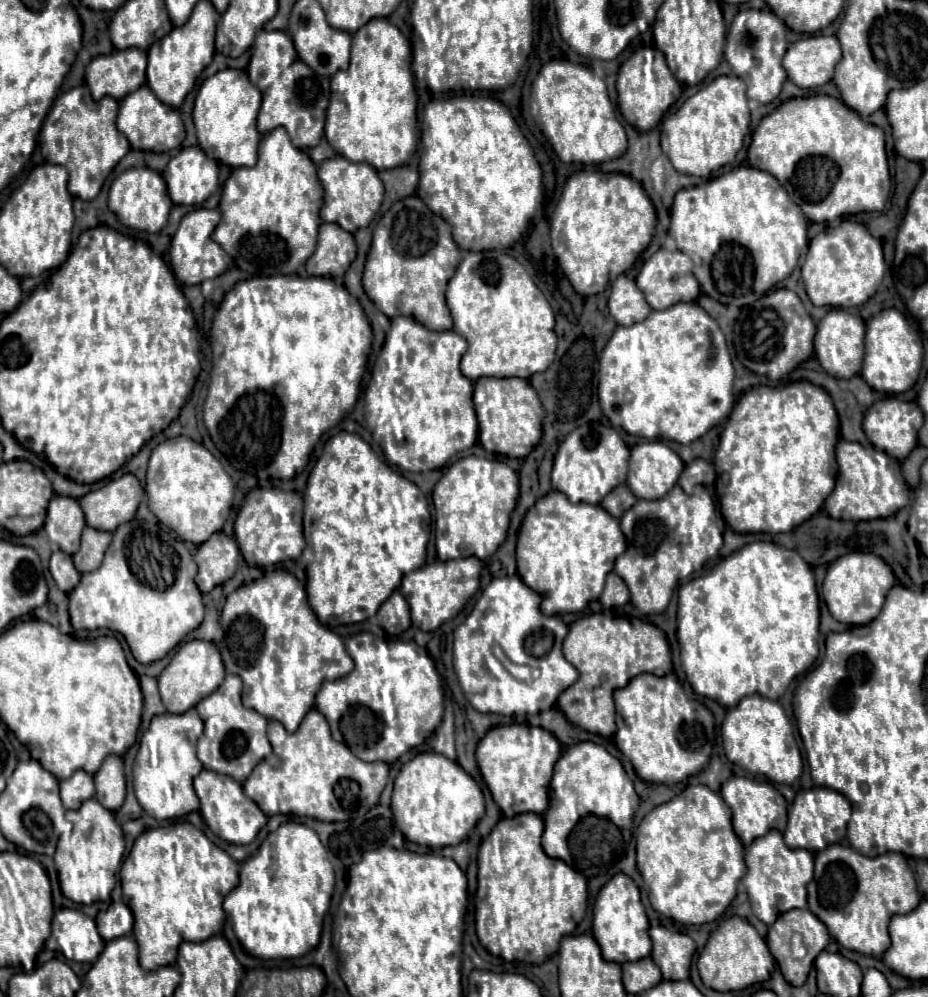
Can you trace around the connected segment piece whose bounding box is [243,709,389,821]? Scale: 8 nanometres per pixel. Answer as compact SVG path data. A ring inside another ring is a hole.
M311 709L309 715L301 721L301 727L295 733L287 733L285 727L277 721L269 721L267 737L273 747L273 753L279 757L281 765L273 767L267 761L257 763L249 779L243 783L245 795L251 797L265 815L299 815L299 817L315 817L319 821L347 821L355 815L353 809L345 809L333 787L339 779L353 779L361 787L361 815L367 813L373 805L377 805L379 795L387 783L389 765L387 763L365 763L357 759L349 747L337 743L331 733L327 719L317 711Z

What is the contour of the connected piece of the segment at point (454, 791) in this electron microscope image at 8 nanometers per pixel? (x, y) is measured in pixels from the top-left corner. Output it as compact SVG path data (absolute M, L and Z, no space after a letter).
M419 753L405 763L395 779L391 811L401 833L419 845L441 849L459 845L485 815L479 785L451 759L437 753Z

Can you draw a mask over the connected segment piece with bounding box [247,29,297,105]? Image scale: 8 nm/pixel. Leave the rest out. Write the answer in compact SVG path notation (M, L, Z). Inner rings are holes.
M280 30L257 31L253 43L251 63L247 67L249 79L262 93L262 103L265 105L265 89L277 83L281 71L289 67L297 59L291 37Z

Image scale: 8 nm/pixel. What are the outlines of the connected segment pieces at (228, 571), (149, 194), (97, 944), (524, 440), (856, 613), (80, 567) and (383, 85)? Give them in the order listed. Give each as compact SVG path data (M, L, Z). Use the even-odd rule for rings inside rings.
M219 531L213 533L209 539L211 541L201 543L197 553L193 555L199 567L195 583L201 593L207 593L215 585L221 585L223 581L233 577L239 561L239 547L233 537L227 537L223 531Z
M133 167L133 169L123 171L111 183L109 209L119 217L121 223L125 223L133 229L149 231L149 233L161 231L161 227L167 223L171 207L173 207L173 203L167 195L167 187L165 187L165 181L159 171L153 171L149 167Z
M79 909L55 910L51 921L51 934L44 949L58 951L69 961L93 963L103 951L105 941L97 933L97 925Z
M481 377L473 383L473 405L479 421L479 441L485 451L523 459L539 443L543 407L529 381L517 377Z
M849 553L849 555L843 555L841 559L835 559L829 565L821 593L831 615L837 621L847 625L867 625L879 615L885 603L885 595L893 585L895 585L895 575L879 555Z
M85 527L83 535L81 535L81 549L73 555L75 567L79 573L87 573L93 571L101 565L103 555L111 543L111 533L105 531L97 531L93 527Z
M371 19L352 36L349 69L337 72L330 81L325 138L349 161L365 161L377 171L405 165L417 143L417 95L411 73L411 43L387 19Z

